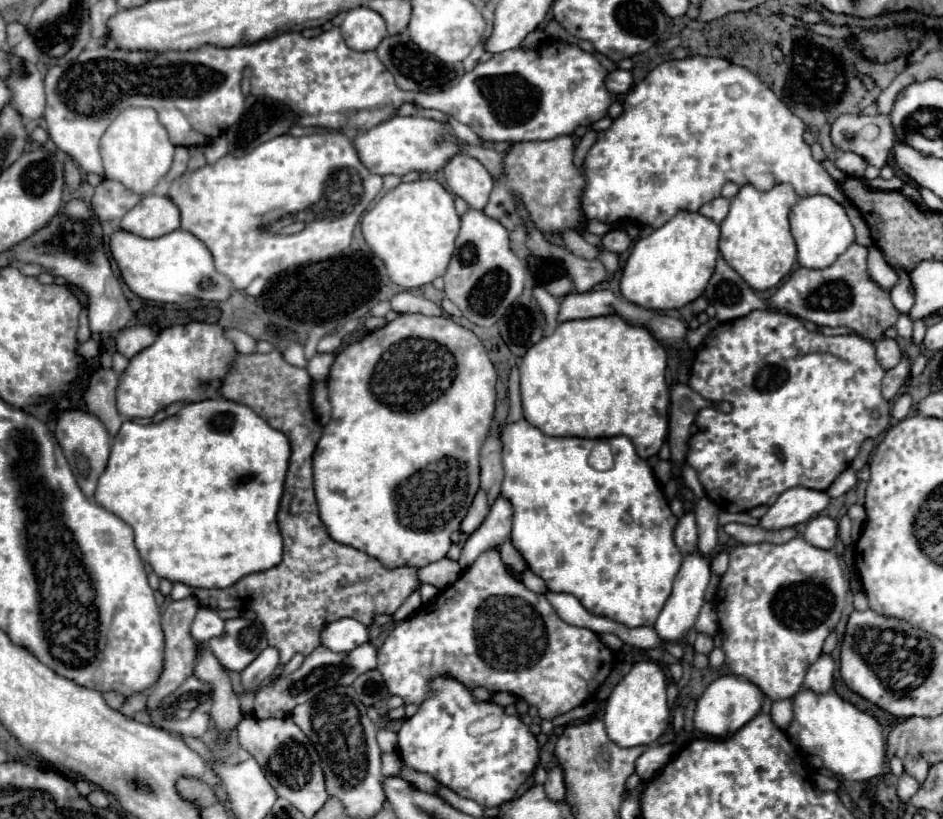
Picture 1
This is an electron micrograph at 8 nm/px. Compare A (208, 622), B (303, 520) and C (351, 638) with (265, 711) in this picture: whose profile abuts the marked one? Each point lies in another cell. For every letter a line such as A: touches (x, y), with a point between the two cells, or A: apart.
A: apart
B: touches (313, 649)
C: touches (342, 651)

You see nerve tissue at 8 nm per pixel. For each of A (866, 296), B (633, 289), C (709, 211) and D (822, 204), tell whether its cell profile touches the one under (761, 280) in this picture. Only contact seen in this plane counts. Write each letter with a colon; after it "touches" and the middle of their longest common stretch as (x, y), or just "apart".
A: touches (785, 279)
B: touches (719, 239)
C: touches (727, 213)
D: touches (791, 232)

